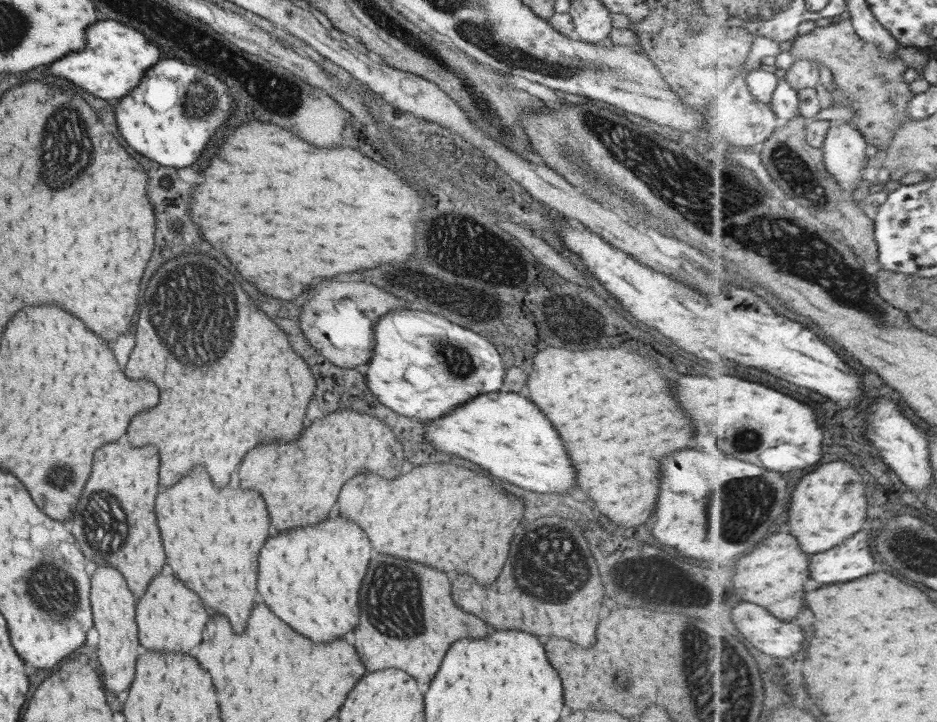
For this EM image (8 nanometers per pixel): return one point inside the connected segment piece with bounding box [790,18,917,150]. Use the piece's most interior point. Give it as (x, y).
(874, 81)

